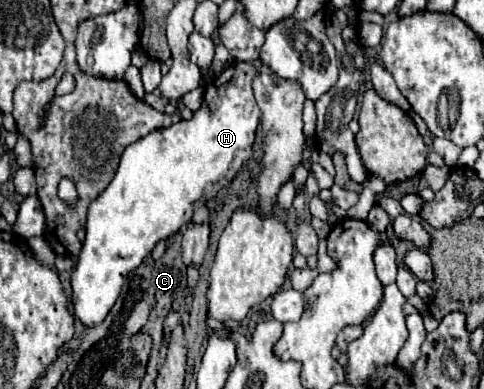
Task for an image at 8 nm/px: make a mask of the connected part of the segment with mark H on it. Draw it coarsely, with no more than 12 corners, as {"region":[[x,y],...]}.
{"region":[[254,64],[192,120],[124,150],[88,206],[74,316],[104,322],[126,276],[251,157]]}

